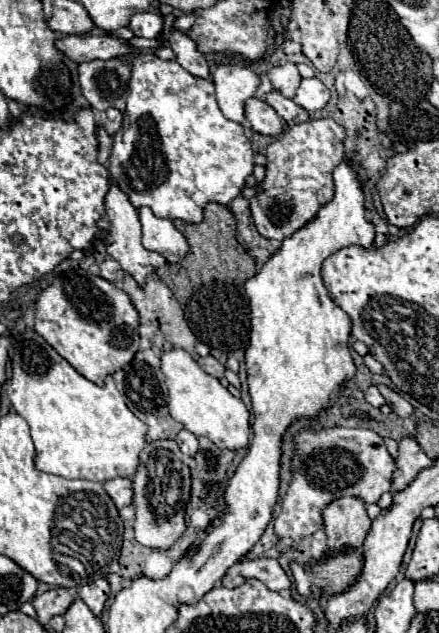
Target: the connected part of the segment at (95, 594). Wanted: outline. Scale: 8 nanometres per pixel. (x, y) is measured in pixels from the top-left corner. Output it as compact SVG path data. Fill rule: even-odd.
M98 579L98 581L92 581L84 587L78 589L78 597L88 605L88 609L100 617L102 609L104 609L104 603L108 599L108 593L110 593L110 585L106 579Z

